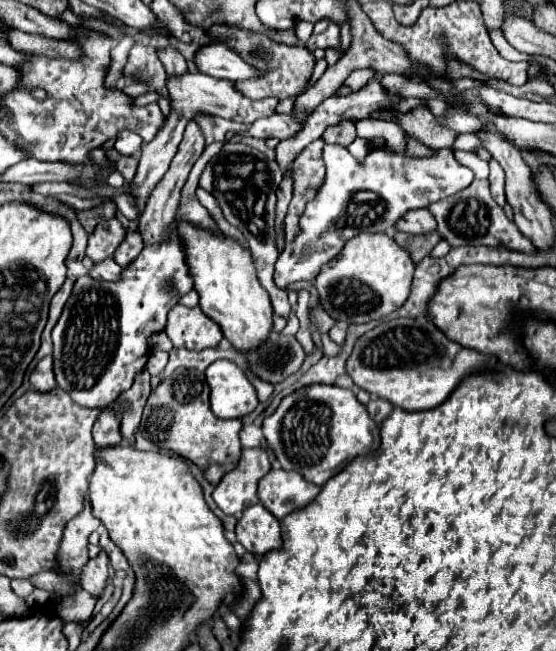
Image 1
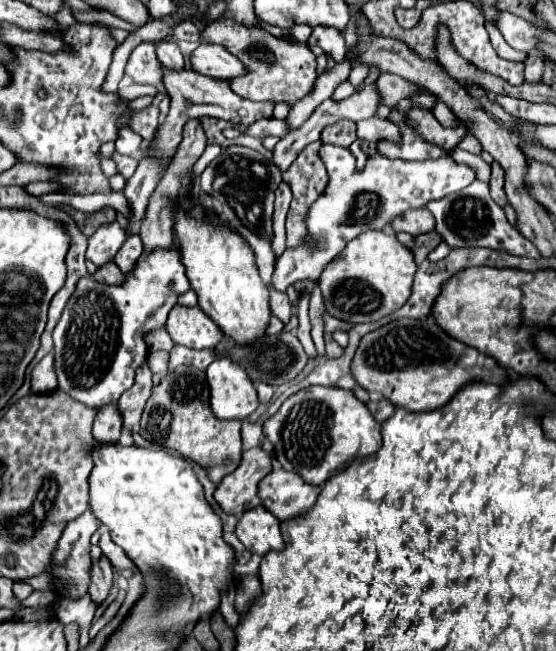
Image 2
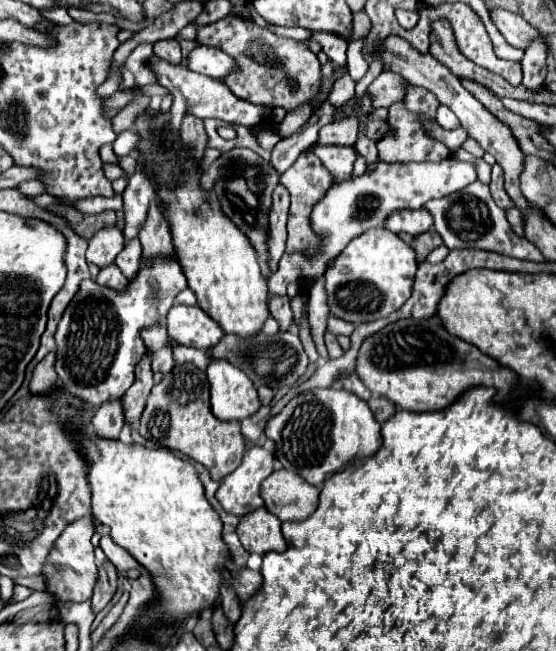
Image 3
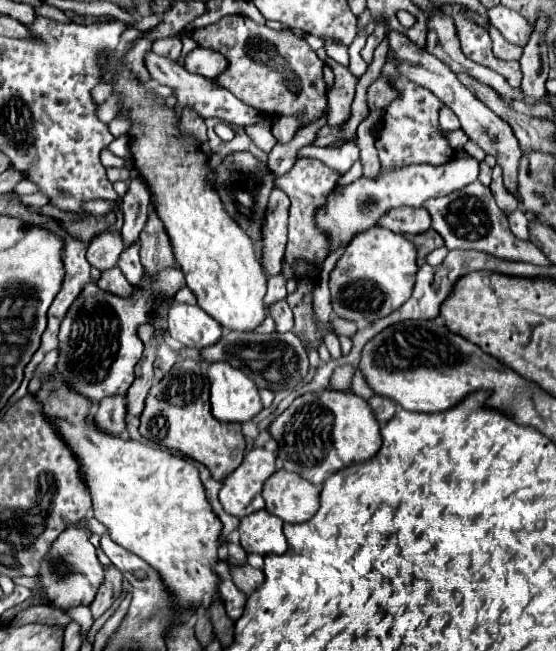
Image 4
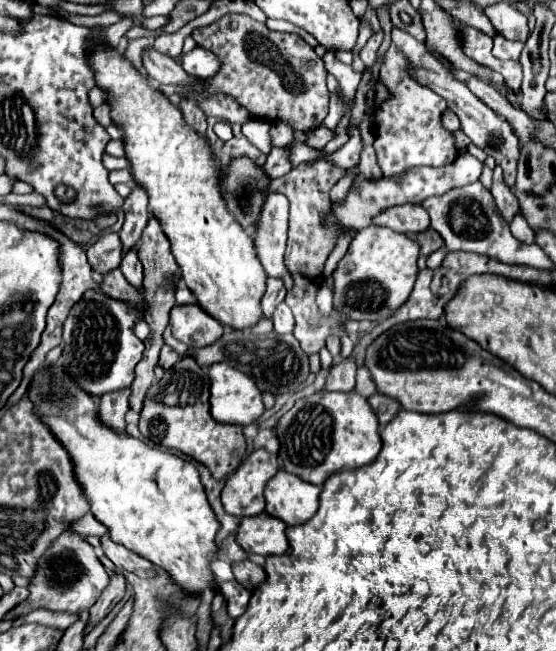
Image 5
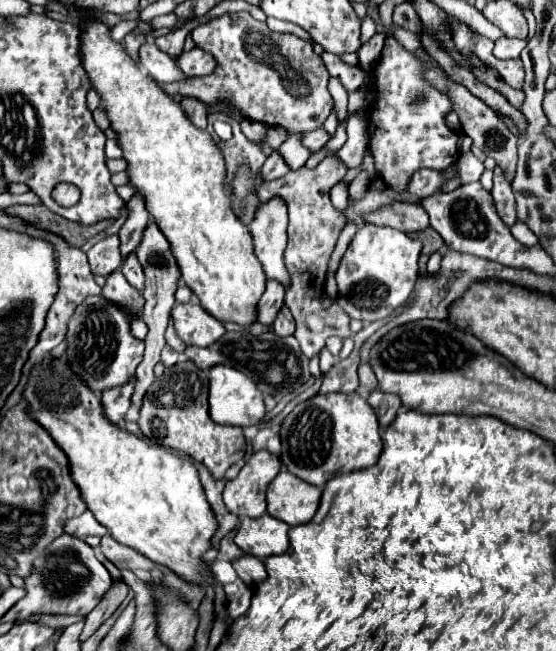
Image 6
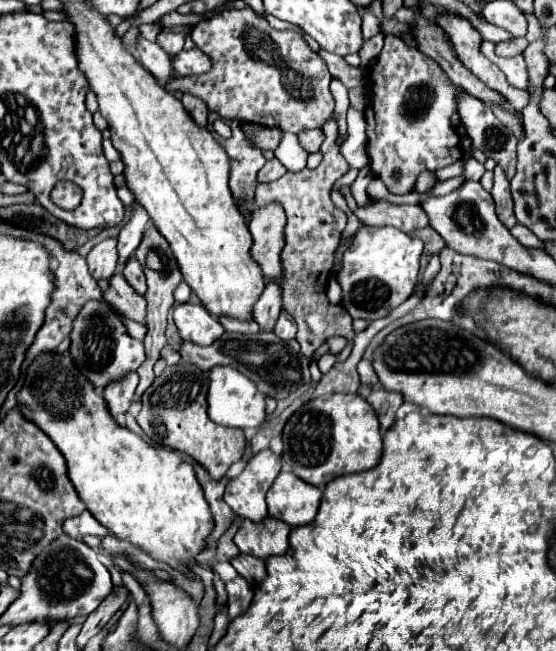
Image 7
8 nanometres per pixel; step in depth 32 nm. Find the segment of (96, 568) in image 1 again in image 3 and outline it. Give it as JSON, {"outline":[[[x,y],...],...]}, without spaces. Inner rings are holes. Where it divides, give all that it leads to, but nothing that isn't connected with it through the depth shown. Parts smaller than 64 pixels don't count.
{"outline":[[[106,562],[104,568],[100,568],[100,580],[98,580],[98,584],[94,588],[94,596],[92,596],[94,614],[98,614],[100,610],[104,610],[110,604],[116,590],[118,590],[118,570],[110,562]]]}

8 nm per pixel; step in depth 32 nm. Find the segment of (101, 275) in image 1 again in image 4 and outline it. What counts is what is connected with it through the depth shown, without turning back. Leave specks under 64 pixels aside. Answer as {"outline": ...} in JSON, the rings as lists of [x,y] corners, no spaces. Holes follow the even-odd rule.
{"outline":[[[110,268],[102,272],[98,286],[116,296],[132,296],[132,286],[128,284],[128,280],[124,280],[124,274],[120,272],[120,268]]]}

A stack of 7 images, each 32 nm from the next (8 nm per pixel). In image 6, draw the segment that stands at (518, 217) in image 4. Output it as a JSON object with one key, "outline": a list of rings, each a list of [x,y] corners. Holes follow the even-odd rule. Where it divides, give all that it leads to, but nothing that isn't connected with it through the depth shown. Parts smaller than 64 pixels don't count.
{"outline":[[[516,222],[516,224],[510,228],[510,232],[512,232],[512,236],[514,236],[520,244],[524,244],[524,246],[538,246],[536,234],[534,234],[530,228],[526,228],[522,222]]]}

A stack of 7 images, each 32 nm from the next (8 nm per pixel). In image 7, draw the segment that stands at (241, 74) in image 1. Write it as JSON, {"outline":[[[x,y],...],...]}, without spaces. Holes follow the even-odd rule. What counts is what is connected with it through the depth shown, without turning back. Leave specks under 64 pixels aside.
{"outline":[[[198,48],[192,50],[182,50],[172,58],[172,68],[176,68],[176,76],[192,76],[192,74],[204,74],[212,66],[210,58],[200,52]]]}

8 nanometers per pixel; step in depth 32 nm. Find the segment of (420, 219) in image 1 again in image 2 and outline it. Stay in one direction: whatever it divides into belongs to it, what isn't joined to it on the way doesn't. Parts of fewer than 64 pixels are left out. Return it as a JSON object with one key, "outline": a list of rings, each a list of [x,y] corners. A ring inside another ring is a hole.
{"outline":[[[418,208],[418,210],[404,212],[404,216],[396,216],[396,220],[392,220],[390,228],[394,232],[426,234],[426,232],[434,230],[434,220],[432,220],[432,214],[426,208]]]}

